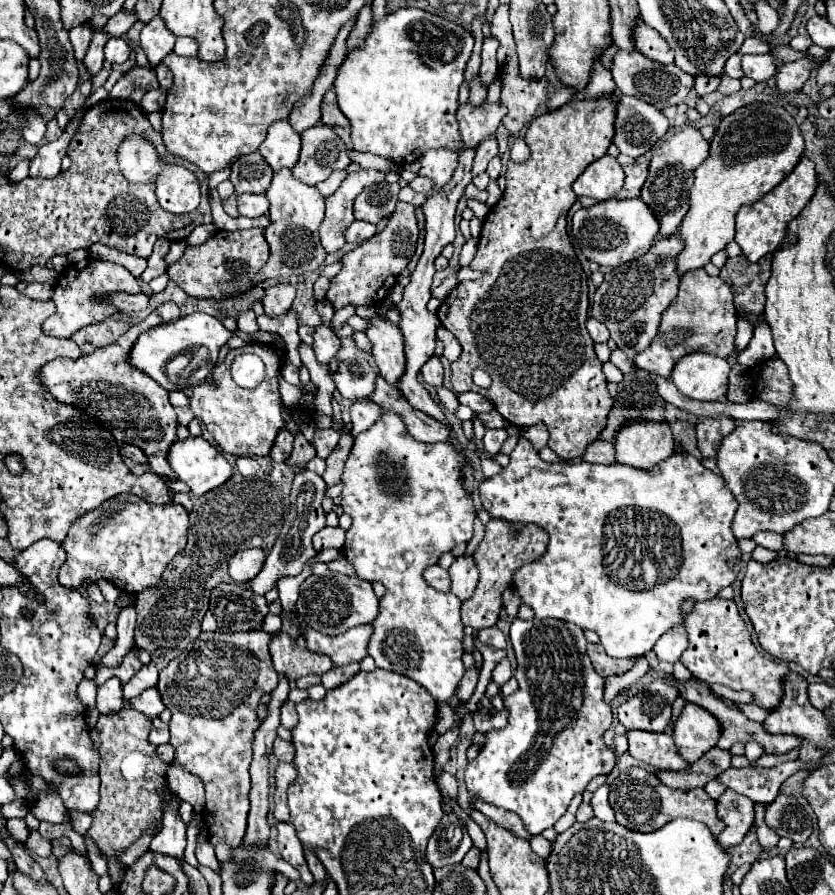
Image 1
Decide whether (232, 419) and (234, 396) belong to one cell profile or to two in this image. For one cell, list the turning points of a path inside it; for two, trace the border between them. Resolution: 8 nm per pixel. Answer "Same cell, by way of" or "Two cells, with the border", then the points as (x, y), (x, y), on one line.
Same cell, by way of (233, 407)

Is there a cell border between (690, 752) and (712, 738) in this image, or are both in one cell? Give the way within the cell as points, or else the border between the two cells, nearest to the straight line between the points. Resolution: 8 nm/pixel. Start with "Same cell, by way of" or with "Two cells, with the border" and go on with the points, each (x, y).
Same cell, by way of (701, 745)

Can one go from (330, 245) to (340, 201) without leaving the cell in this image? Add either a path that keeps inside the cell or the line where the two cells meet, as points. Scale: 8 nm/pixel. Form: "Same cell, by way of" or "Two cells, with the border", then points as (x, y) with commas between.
Same cell, by way of (333, 223)

